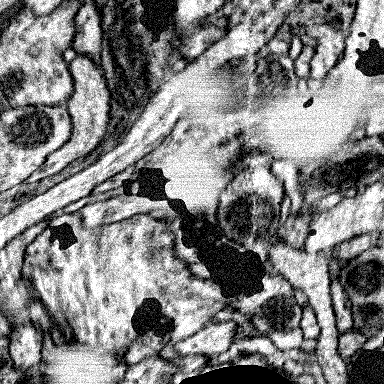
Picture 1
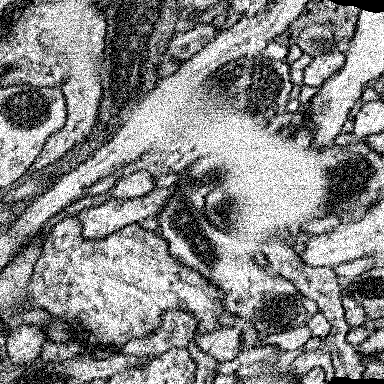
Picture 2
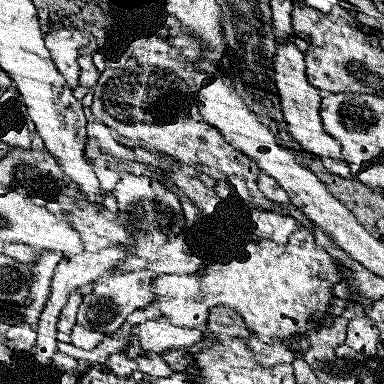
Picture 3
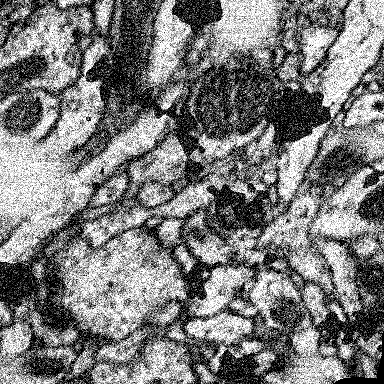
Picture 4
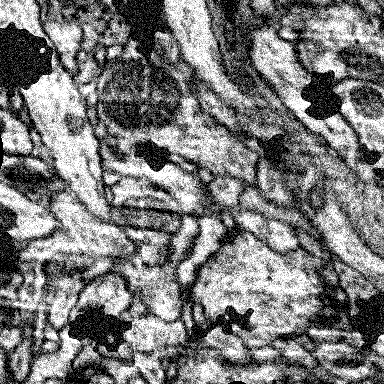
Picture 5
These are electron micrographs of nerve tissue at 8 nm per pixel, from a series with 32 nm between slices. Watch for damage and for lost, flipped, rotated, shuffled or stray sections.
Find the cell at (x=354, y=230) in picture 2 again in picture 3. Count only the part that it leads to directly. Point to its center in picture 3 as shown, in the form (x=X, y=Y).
(x=3, y=215)

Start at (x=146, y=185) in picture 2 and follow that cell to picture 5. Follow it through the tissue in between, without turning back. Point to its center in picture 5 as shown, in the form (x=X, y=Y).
(x=224, y=191)

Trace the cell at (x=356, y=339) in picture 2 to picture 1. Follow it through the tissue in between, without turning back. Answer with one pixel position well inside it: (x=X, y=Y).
(x=348, y=344)

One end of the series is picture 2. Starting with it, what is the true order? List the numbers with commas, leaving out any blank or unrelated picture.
2, 1, 3, 4, 5

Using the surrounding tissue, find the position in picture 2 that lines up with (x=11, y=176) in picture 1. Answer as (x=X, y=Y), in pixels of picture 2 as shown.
(x=17, y=161)

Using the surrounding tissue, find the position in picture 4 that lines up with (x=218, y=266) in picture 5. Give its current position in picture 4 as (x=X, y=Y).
(x=156, y=261)

